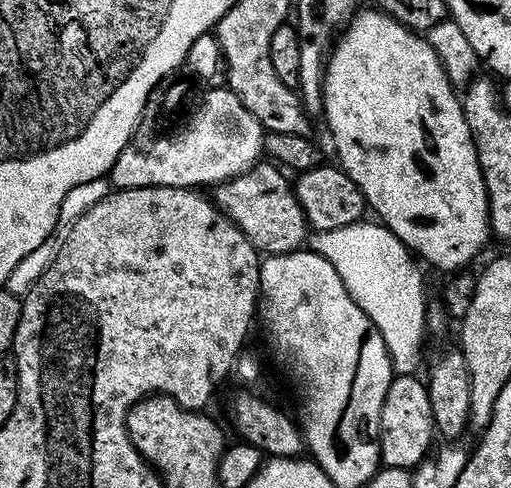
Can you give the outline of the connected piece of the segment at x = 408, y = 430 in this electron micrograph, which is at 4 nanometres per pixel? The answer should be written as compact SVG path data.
M393 375L390 386L386 390L386 398L382 402L380 415L380 459L383 467L406 468L415 470L429 455L428 447L432 444L432 436L436 432L436 423L432 417L428 385L419 375Z

